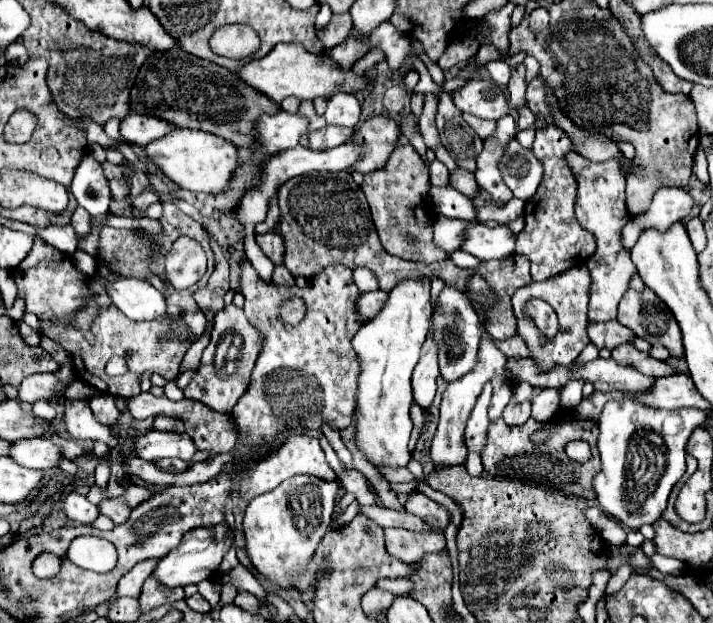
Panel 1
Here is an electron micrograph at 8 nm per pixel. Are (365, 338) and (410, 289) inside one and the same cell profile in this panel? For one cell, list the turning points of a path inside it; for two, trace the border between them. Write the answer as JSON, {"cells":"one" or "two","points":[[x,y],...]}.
{"cells":"one","points":[[392,313]]}

